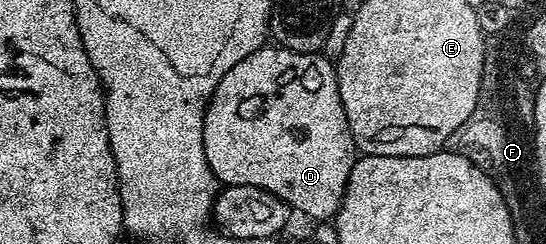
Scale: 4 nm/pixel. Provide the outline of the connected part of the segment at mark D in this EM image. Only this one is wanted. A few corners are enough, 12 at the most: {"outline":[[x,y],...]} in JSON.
{"outline":[[264,45],[216,85],[210,174],[330,221],[356,158],[331,60]]}

